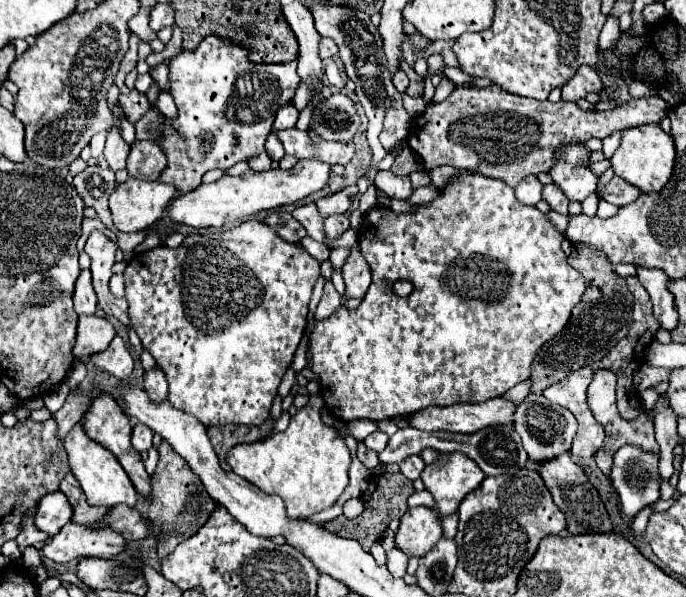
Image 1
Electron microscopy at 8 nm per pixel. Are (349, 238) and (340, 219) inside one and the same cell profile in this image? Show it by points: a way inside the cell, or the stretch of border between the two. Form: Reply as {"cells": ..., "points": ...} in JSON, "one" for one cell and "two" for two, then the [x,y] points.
{"cells":"two","points":[[333,249],[333,243],[337,240],[337,238],[342,236],[342,234],[345,231],[349,230],[350,228]]}

